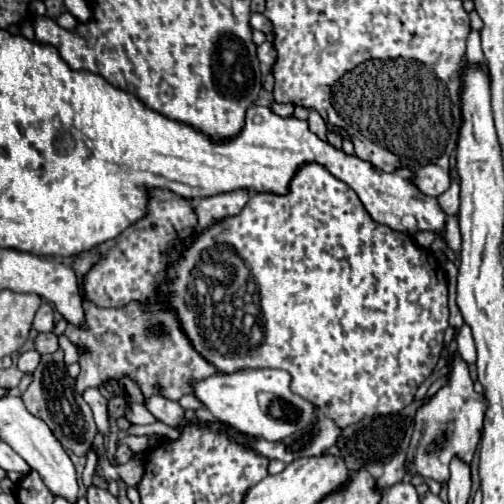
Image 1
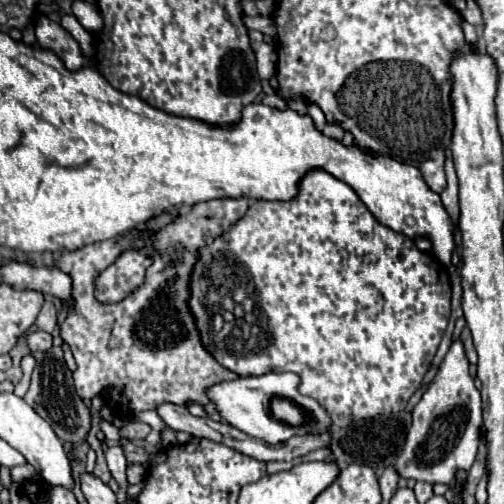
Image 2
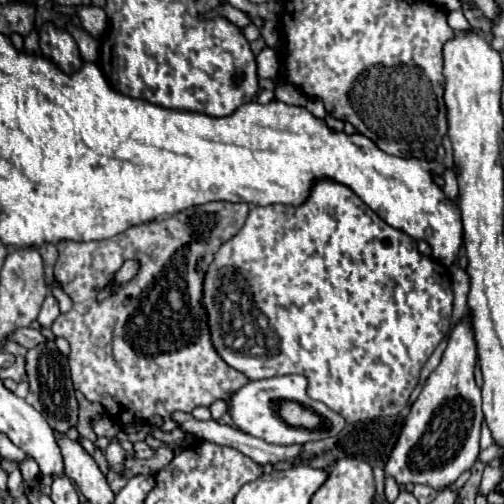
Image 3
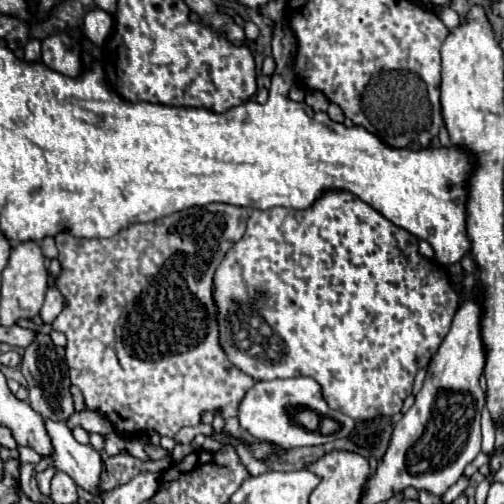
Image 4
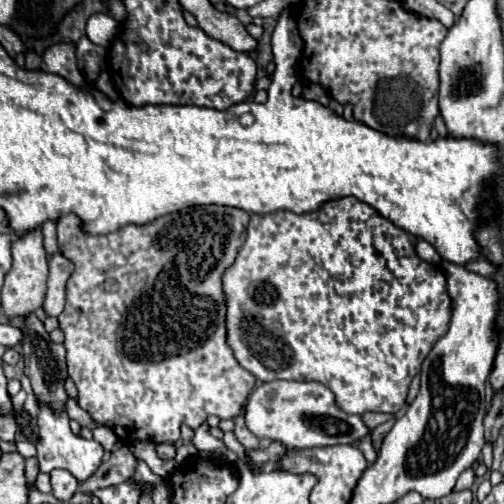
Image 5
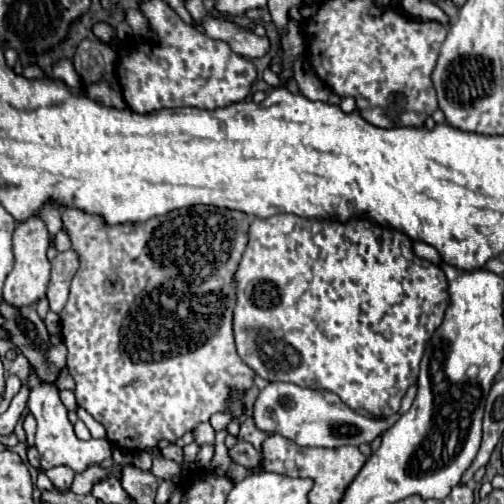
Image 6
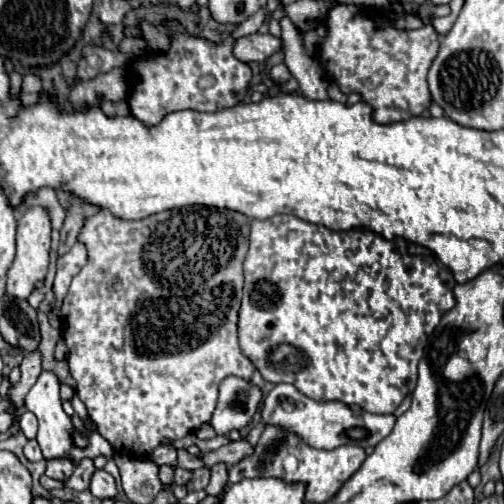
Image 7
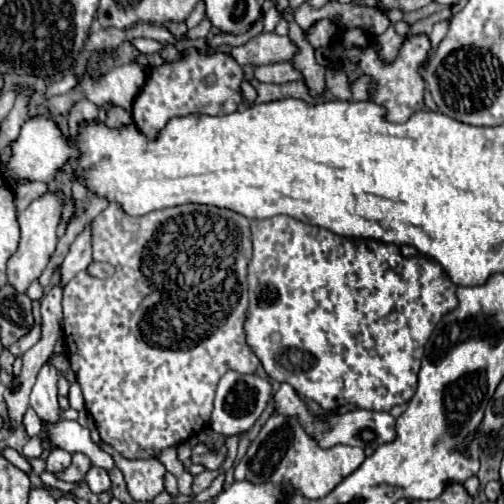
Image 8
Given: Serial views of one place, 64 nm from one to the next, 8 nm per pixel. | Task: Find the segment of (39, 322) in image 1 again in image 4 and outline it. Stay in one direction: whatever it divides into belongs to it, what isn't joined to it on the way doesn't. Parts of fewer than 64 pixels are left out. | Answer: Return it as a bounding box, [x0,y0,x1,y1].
[40,286,64,324]

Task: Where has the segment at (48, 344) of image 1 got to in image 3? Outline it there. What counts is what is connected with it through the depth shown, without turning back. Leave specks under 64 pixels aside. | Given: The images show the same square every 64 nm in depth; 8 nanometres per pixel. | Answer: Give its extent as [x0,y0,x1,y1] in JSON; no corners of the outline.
[8,328,46,348]

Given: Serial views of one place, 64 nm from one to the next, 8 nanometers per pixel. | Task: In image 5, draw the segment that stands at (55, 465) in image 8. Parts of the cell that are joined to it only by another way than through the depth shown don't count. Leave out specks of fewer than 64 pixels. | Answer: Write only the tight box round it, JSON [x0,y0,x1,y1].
[50,470,78,500]

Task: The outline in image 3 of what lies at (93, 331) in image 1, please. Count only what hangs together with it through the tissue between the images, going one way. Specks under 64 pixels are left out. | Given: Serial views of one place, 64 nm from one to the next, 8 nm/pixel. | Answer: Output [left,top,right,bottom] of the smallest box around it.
[52,202,248,432]

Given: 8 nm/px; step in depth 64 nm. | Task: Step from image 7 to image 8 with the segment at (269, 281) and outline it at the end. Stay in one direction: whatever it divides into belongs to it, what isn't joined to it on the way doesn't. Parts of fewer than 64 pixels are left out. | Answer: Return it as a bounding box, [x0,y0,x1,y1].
[244,216,456,410]

